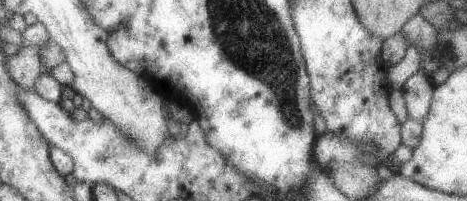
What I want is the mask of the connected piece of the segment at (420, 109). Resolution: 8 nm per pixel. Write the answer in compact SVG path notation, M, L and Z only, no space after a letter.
M419 70L406 80L402 93L404 100L406 100L409 118L424 121L432 105L435 88L432 78L422 74L422 70Z

